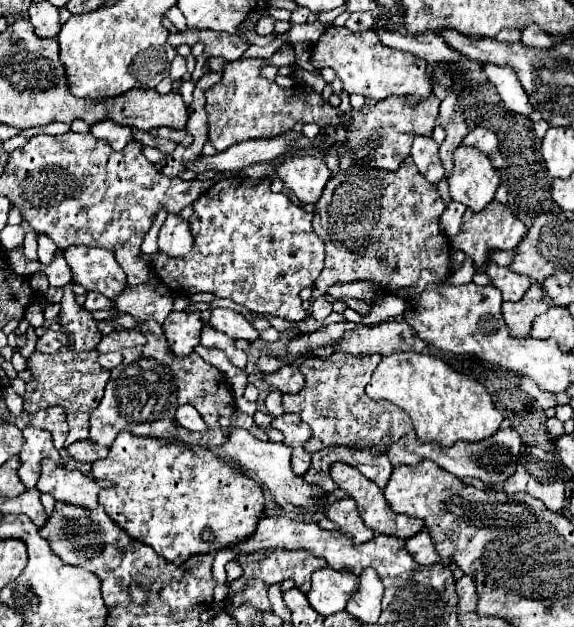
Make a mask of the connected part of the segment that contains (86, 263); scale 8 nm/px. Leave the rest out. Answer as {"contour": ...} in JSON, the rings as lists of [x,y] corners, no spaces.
{"contour":[[[73,245],[63,251],[67,265],[73,273],[73,283],[87,291],[99,291],[109,299],[119,297],[127,287],[127,275],[107,249]]]}

